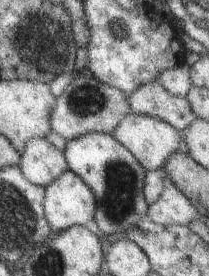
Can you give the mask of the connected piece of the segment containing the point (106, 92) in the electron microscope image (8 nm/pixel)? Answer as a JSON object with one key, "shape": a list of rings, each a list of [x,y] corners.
{"shape":[[[80,73],[73,75],[62,94],[55,98],[54,106],[48,116],[50,132],[56,133],[70,142],[84,134],[102,133],[110,135],[112,128],[130,113],[126,96],[116,88],[110,88],[98,82],[92,76],[82,76]]]}

